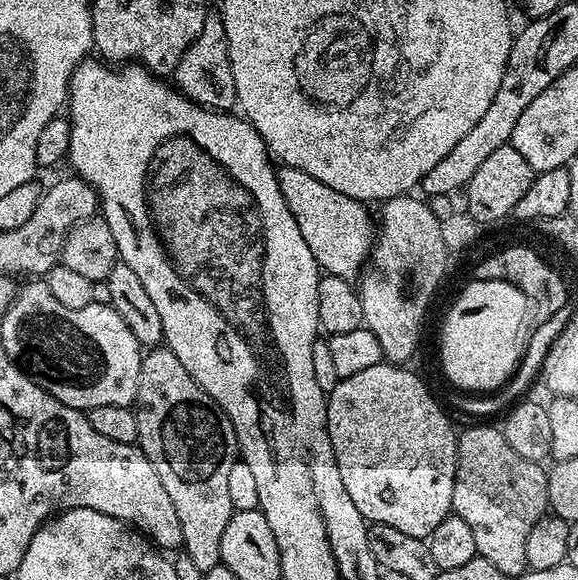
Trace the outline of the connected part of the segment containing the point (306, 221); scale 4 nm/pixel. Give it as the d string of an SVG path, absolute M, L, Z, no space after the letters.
M280 166L276 168L276 177L282 198L286 198L286 206L290 206L290 214L294 214L294 222L298 222L306 246L310 246L310 254L314 254L316 260L324 260L323 271L327 275L352 280L348 275L352 272L352 264L360 260L360 252L371 253L374 247L374 216L368 213L369 205L338 194L338 190L330 190L326 182L310 178L304 170Z

